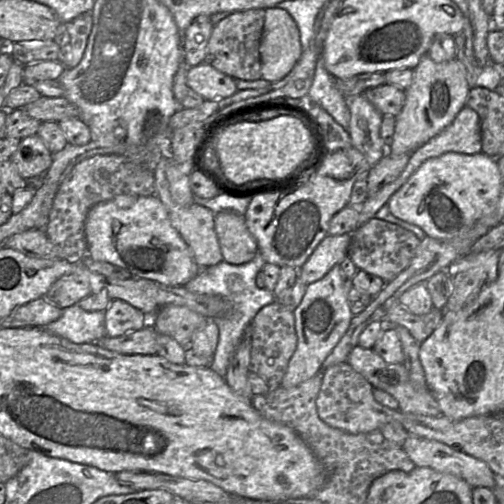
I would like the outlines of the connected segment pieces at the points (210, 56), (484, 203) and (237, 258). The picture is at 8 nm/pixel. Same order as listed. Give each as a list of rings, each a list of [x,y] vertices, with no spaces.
[[[265,9],[233,12],[212,30],[205,62],[233,79],[254,81],[261,79],[260,42],[265,22]]]
[[[447,152],[422,163],[390,197],[387,205],[395,217],[420,227],[427,236],[448,239],[476,220],[493,213],[502,185],[496,158],[483,152]]]
[[[224,210],[215,214],[214,227],[224,261],[241,265],[257,255],[258,244],[249,231],[244,216]]]

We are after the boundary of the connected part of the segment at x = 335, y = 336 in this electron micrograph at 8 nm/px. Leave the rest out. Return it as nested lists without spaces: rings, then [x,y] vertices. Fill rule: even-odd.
[[[340,264],[335,265],[322,279],[307,286],[302,302],[294,310],[297,348],[280,387],[297,386],[323,370],[325,359],[346,333],[353,318],[348,300],[351,286],[351,281],[344,275]]]

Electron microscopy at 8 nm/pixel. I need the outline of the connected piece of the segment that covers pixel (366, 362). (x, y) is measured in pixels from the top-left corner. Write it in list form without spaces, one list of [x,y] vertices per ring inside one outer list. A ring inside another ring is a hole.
[[[356,346],[347,358],[347,363],[362,375],[373,388],[381,389],[393,396],[399,403],[399,411],[423,416],[437,417],[441,415],[439,405],[429,390],[416,390],[408,376],[403,363],[389,364],[373,349]]]

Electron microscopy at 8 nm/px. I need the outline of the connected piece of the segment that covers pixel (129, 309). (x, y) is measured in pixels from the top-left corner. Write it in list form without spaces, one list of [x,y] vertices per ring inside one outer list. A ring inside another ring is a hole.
[[[112,300],[104,311],[106,336],[119,337],[143,329],[148,318],[142,311],[122,300]]]

